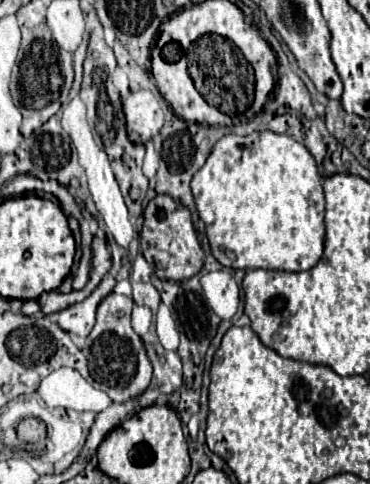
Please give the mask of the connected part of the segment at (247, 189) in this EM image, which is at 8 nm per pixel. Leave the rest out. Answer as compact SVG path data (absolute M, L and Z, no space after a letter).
M260 131L250 135L224 135L216 141L202 169L192 177L192 195L206 225L212 255L230 269L308 271L324 251L324 189L310 151L288 135Z

